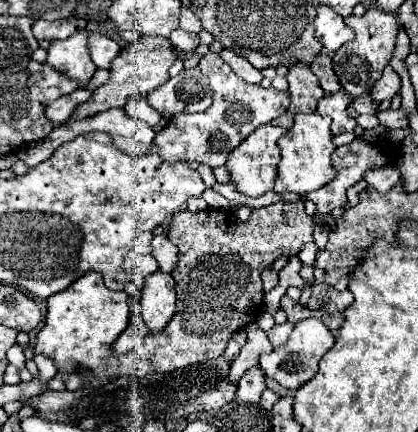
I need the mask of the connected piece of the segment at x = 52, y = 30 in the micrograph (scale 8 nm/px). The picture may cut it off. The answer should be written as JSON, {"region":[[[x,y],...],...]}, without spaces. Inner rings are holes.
{"region":[[[65,18],[57,22],[45,22],[45,20],[35,20],[33,22],[33,34],[37,40],[63,40],[75,34],[77,30],[83,30],[87,22],[83,18]]]}

